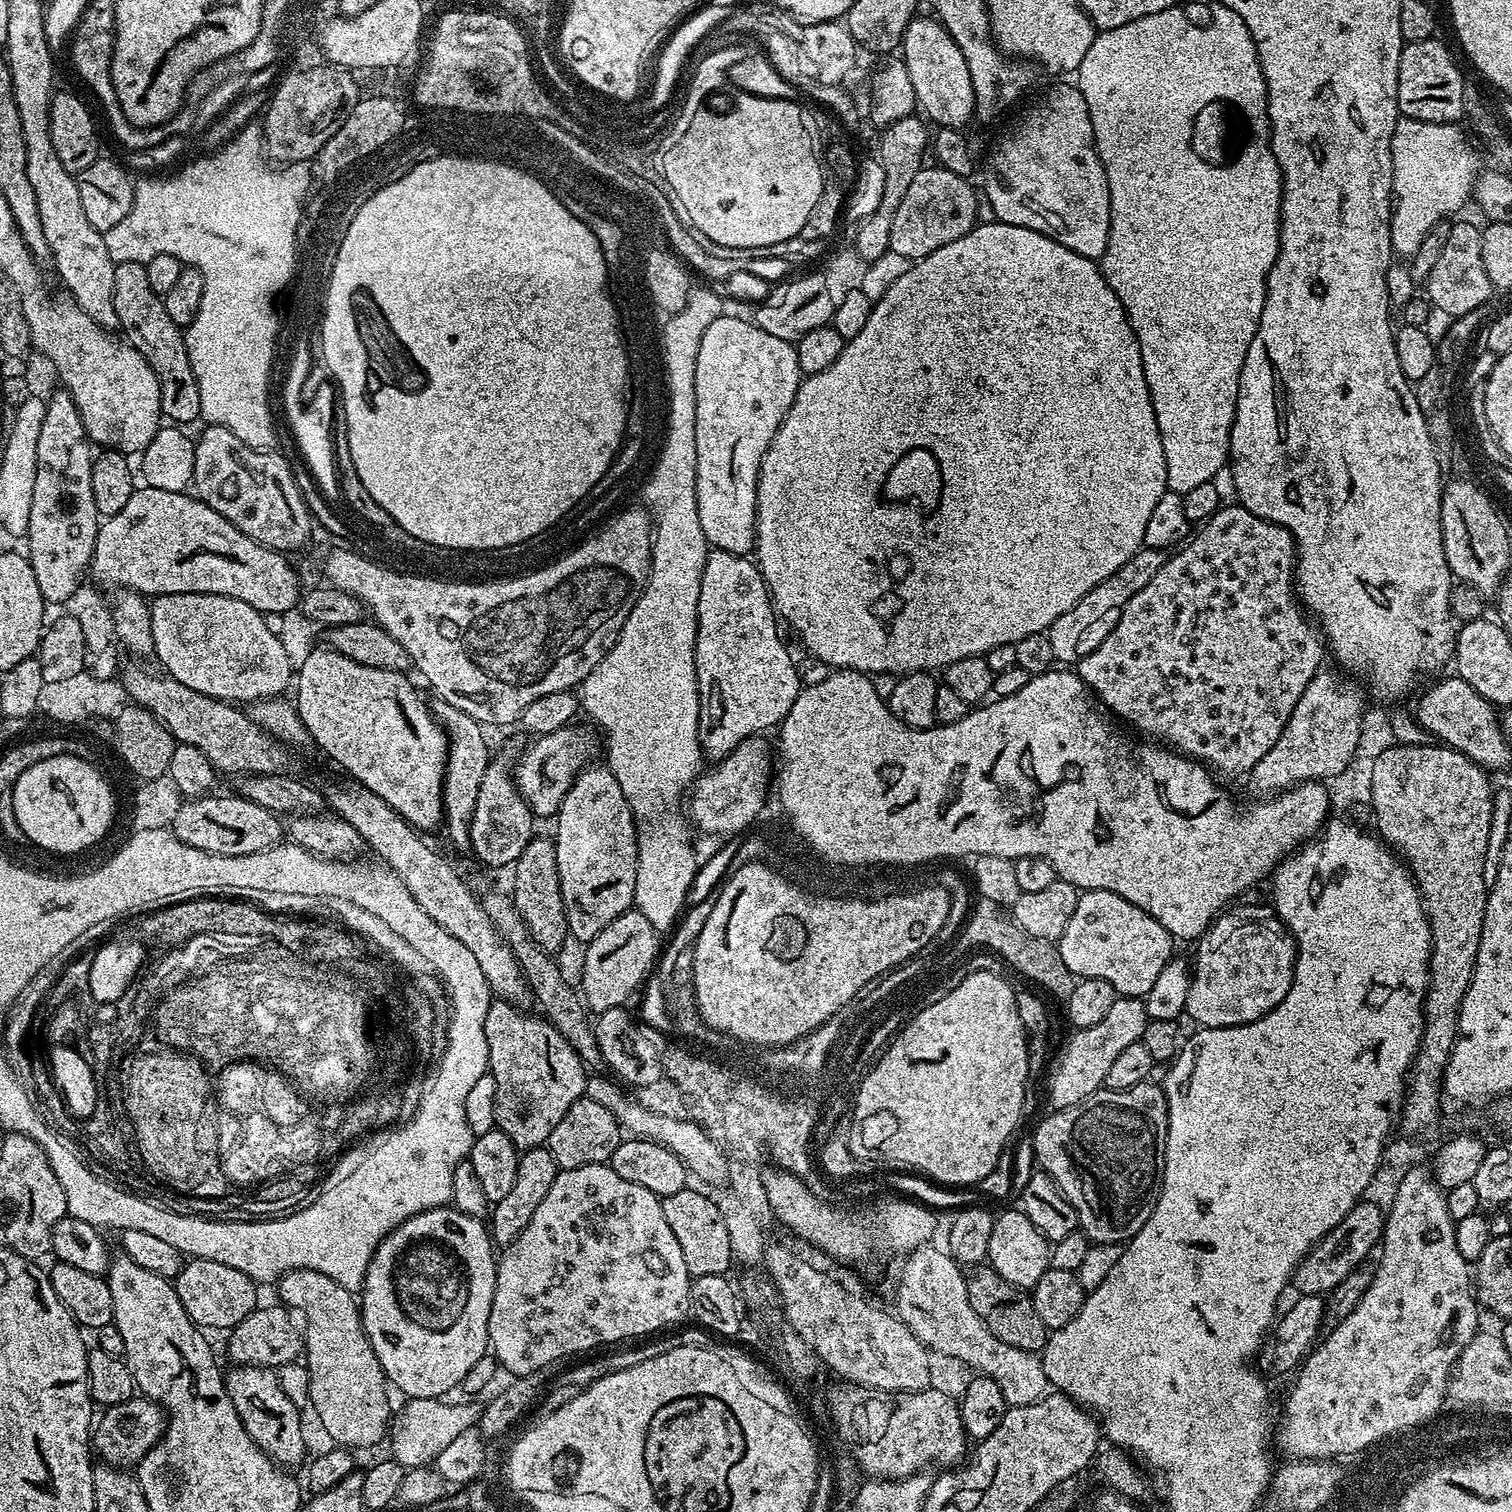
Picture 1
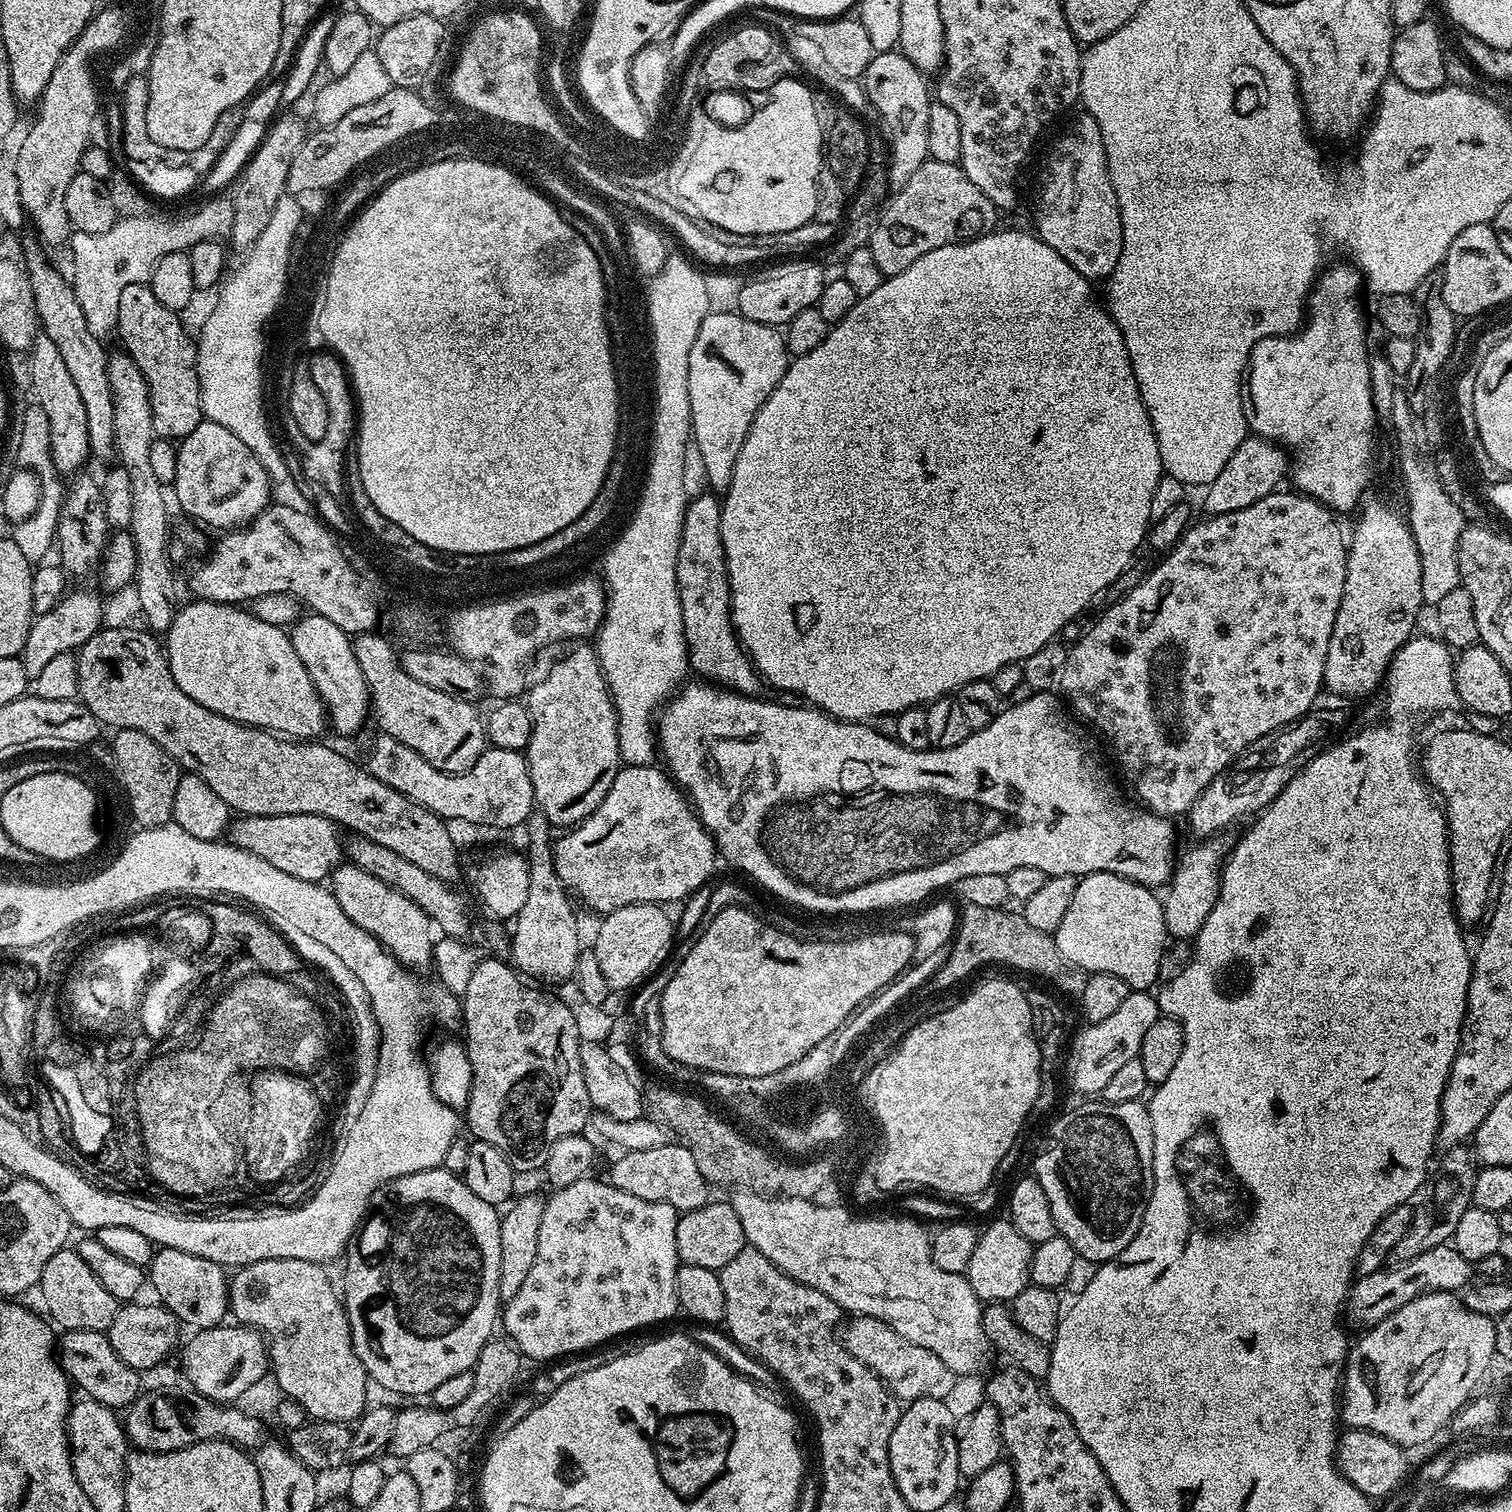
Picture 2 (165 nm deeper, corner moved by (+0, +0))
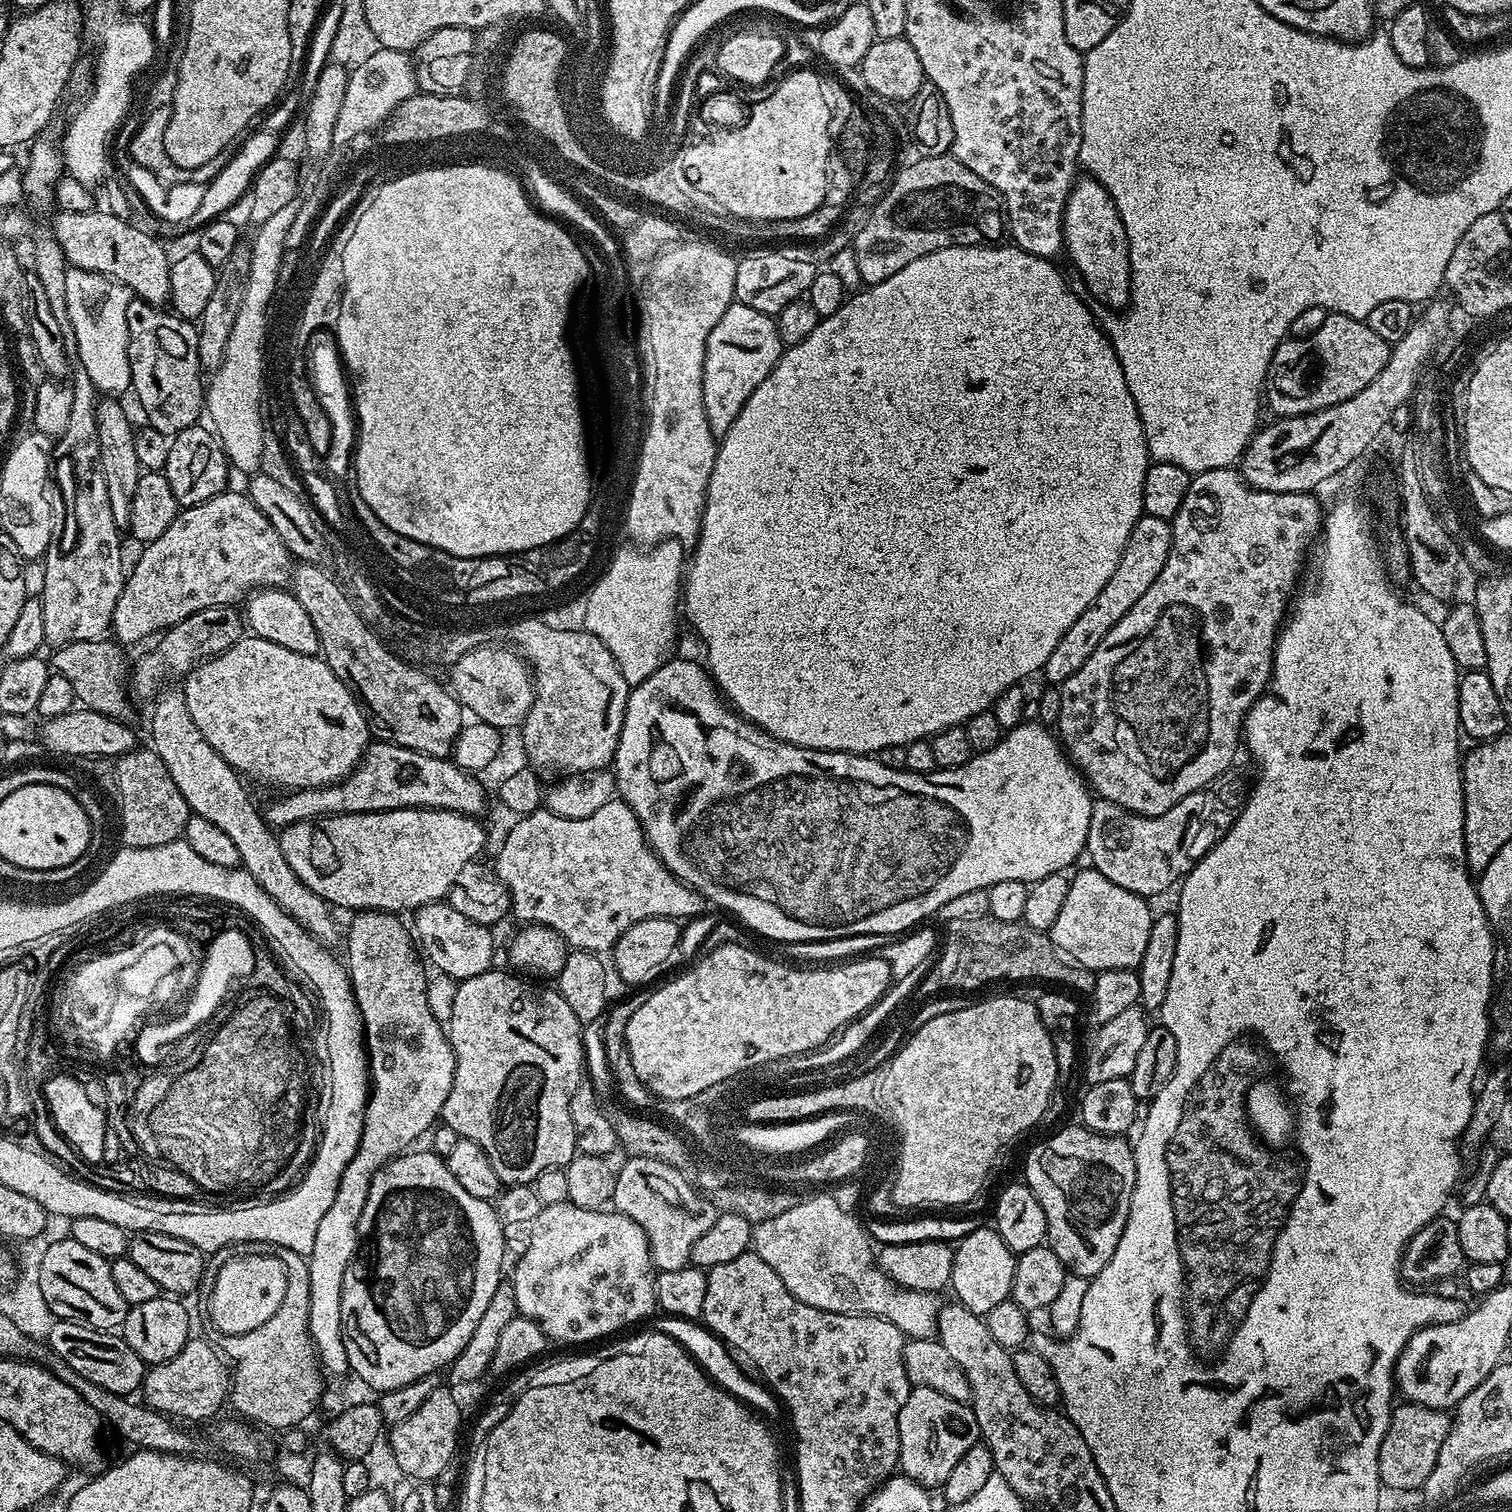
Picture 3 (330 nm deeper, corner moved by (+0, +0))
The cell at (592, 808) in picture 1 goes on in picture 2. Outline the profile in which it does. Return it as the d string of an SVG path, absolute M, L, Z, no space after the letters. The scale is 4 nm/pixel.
M580 642L565 654L564 660L556 660L552 669L526 692L526 707L531 720L526 755L530 782L536 795L535 807L544 812L552 826L567 830L586 819L591 812L598 810L602 798L610 790L614 778L619 774L622 761L618 746L618 726L616 725L616 707L612 695L608 693L608 683L596 659L595 647Z

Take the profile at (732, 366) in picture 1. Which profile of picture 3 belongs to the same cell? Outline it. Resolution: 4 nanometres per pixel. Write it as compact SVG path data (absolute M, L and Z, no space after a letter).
M733 302L726 314L718 318L718 326L710 330L710 338L706 342L702 374L702 402L706 406L706 422L713 436L723 438L730 430L734 418L738 418L742 406L746 406L750 394L758 390L761 382L780 361L781 351L782 345L773 317L758 310L750 310L750 306L745 304Z

